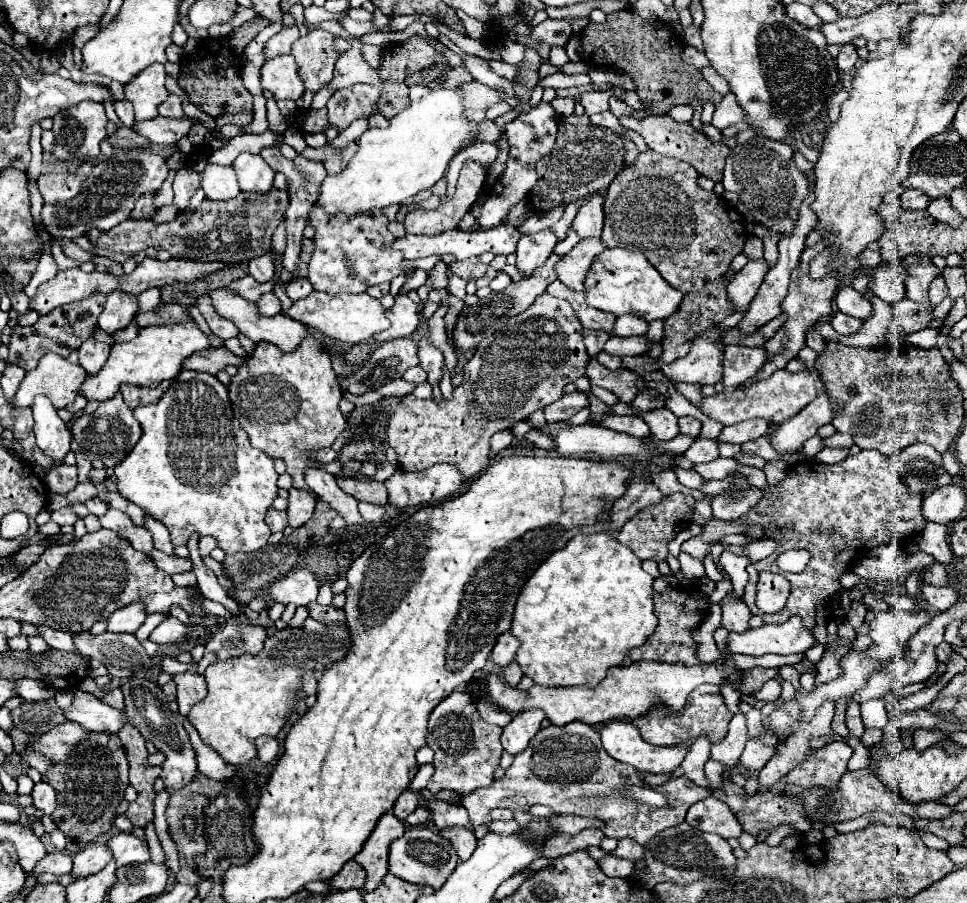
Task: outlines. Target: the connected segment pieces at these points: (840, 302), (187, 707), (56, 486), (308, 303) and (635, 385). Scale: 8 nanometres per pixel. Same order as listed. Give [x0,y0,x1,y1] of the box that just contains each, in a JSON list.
[[835,286,871,320],[173,672,207,716],[45,464,77,494],[287,292,389,344],[585,358,645,404]]

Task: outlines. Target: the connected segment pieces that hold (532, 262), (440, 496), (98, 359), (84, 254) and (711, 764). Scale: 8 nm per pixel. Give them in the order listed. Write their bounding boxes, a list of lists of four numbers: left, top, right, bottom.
[[517,228,559,276],[385,464,465,508],[79,340,109,376],[57,238,97,263],[704,758,725,788]]

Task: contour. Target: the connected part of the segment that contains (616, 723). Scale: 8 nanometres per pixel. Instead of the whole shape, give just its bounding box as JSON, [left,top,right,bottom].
[601,720,691,774]

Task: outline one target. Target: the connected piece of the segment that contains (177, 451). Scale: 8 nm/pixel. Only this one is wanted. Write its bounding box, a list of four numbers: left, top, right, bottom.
[115,370,279,554]

